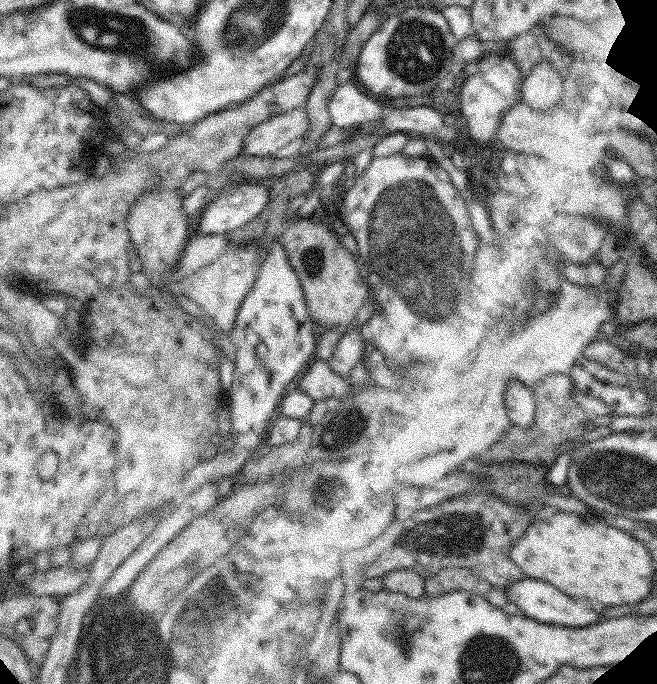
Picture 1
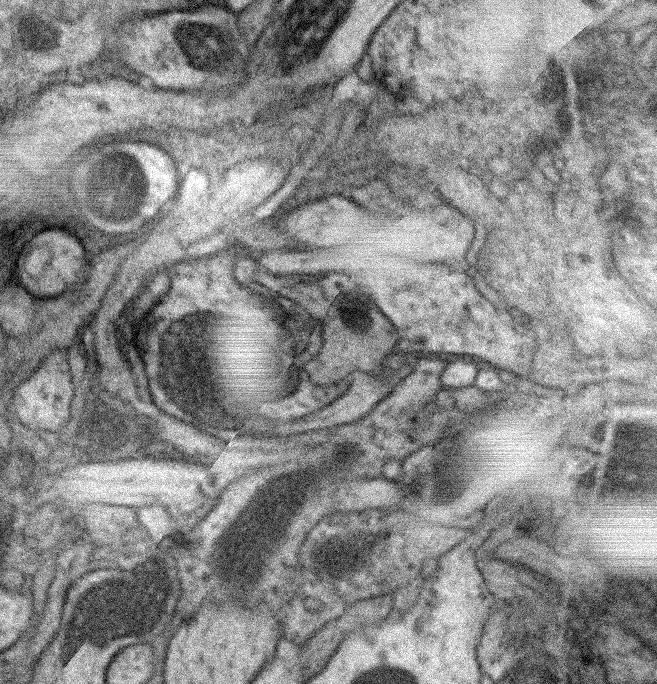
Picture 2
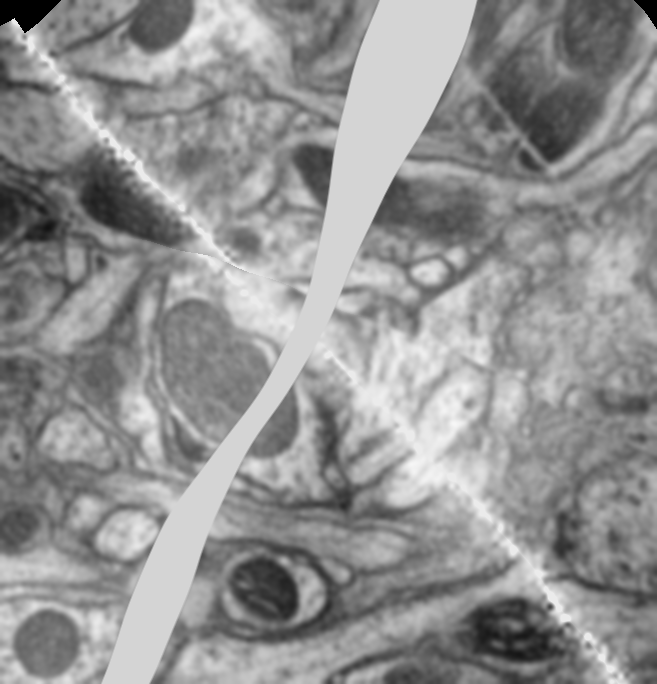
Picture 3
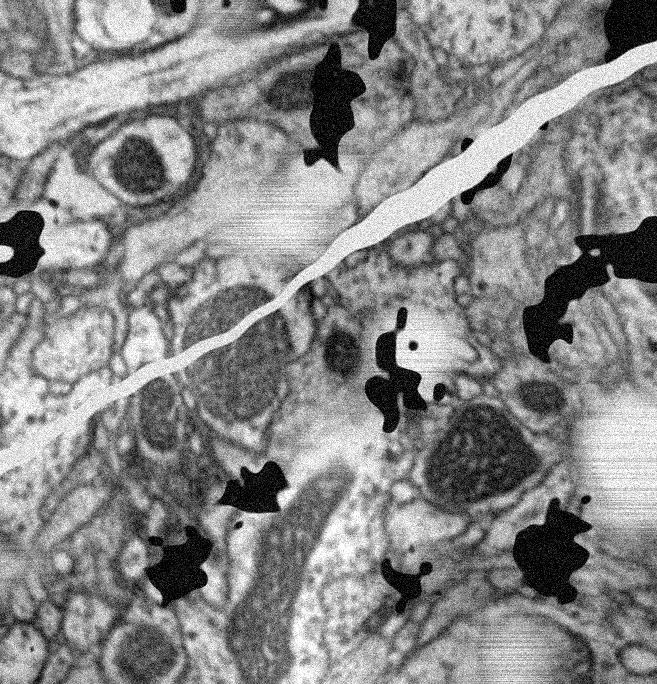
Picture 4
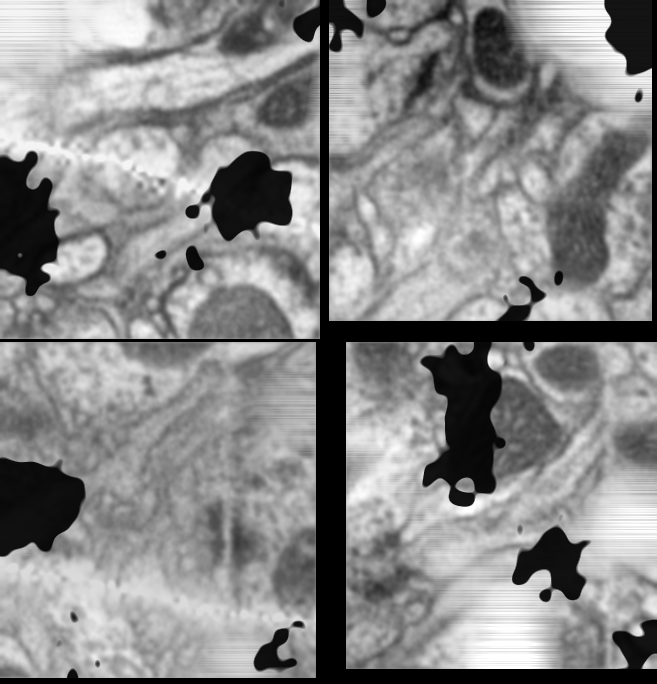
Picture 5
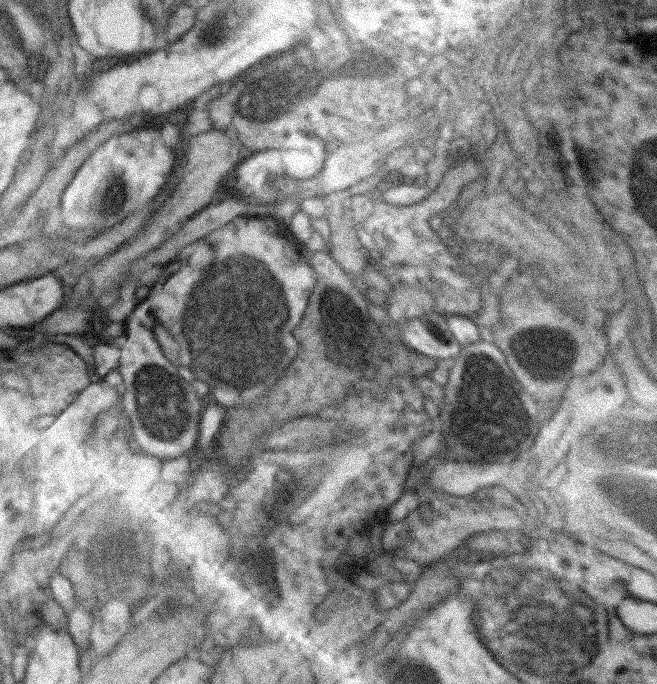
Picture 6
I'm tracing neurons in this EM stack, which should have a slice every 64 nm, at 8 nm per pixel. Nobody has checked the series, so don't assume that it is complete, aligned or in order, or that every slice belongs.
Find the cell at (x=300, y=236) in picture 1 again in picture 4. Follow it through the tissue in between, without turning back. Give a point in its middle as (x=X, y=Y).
(x=326, y=380)

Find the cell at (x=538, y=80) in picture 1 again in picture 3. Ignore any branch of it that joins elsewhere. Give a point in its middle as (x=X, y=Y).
(x=86, y=510)

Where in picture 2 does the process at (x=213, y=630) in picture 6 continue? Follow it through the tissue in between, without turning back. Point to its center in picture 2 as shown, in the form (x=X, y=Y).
(x=248, y=544)

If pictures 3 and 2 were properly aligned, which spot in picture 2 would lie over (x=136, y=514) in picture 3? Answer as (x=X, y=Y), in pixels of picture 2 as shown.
(x=64, y=280)

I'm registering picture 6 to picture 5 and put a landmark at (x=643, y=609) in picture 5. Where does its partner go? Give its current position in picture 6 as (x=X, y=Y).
(x=631, y=590)

